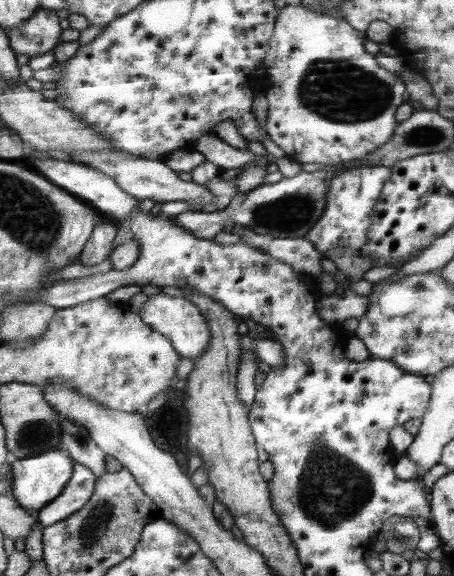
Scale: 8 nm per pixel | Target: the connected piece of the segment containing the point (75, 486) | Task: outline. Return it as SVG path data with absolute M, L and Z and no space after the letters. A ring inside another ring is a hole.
M76 462L74 477L71 481L68 481L63 494L38 511L39 522L45 528L48 528L79 513L91 501L95 494L97 482L98 477L91 469Z

